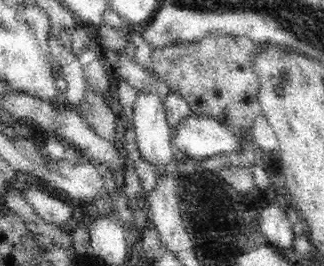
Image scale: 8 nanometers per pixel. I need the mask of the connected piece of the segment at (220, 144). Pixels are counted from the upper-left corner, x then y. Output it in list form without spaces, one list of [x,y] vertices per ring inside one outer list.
[[[192,114],[186,119],[180,120],[171,128],[170,147],[177,159],[202,160],[213,157],[213,155],[232,155],[236,150],[240,149],[237,142],[238,140],[230,133],[229,129],[207,116]]]

